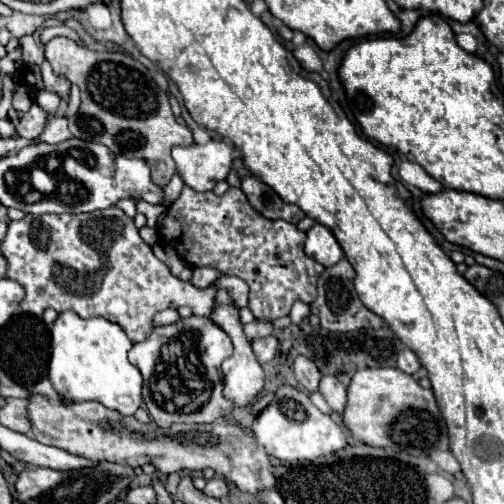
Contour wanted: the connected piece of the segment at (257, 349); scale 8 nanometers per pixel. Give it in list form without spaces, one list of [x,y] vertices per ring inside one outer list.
[[[264,337],[264,339],[254,339],[252,341],[252,351],[256,355],[256,359],[260,363],[268,363],[274,359],[276,355],[276,349],[278,349],[278,339],[276,337]]]

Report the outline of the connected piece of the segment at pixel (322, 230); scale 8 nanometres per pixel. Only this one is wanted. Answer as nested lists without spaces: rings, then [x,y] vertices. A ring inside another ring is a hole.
[[[314,223],[308,229],[306,235],[308,235],[308,239],[306,239],[306,255],[316,259],[318,263],[322,263],[324,267],[332,267],[334,263],[338,263],[344,257],[338,241],[334,239],[334,235],[324,225]]]

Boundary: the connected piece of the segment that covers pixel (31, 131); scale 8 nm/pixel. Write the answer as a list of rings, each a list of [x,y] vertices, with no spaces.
[[[32,105],[16,123],[16,133],[14,137],[24,137],[24,139],[34,139],[42,133],[46,123],[46,111],[40,105]]]

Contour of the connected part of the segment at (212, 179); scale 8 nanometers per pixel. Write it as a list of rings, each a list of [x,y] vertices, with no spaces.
[[[210,141],[206,145],[172,147],[178,175],[194,191],[210,191],[232,169],[232,145]]]

